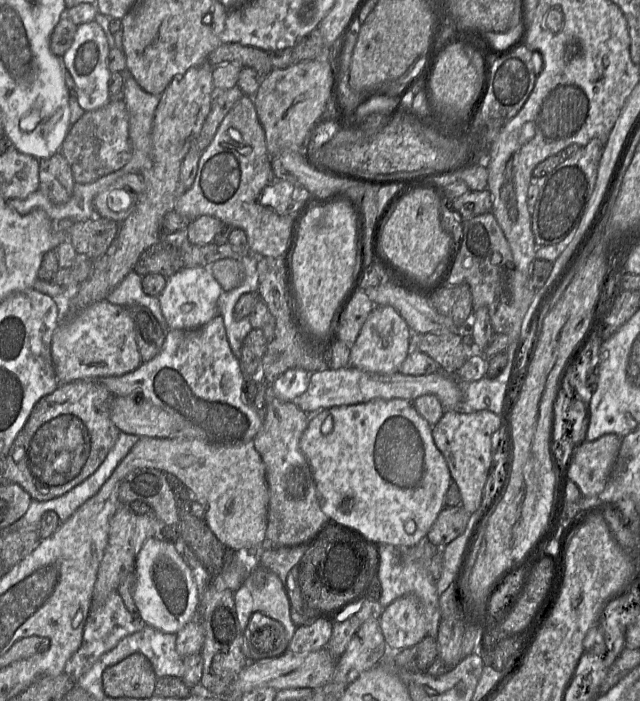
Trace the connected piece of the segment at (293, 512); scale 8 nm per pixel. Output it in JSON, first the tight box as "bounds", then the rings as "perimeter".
{"bounds":[253,387,330,549],"perimeter":[[[266,387],[266,410],[263,425],[253,439],[254,447],[265,465],[269,491],[266,539],[262,549],[308,545],[317,540],[317,534],[330,522],[320,506],[311,467],[302,453],[299,442],[305,432],[309,414],[293,402],[280,400],[273,387]]]}

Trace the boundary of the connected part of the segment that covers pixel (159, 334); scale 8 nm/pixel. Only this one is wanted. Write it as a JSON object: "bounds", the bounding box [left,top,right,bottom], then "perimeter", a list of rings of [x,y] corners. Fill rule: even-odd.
{"bounds":[125,304,166,362],"perimeter":[[[133,304],[125,307],[134,325],[135,338],[143,362],[155,358],[161,351],[166,335],[149,308]]]}

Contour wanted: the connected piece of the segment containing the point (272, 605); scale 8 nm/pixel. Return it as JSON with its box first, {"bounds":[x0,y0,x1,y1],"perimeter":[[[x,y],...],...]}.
{"bounds":[244,565,297,644],"perimeter":[[[257,565],[251,569],[244,586],[253,599],[252,613],[261,612],[282,623],[289,644],[297,626],[291,619],[290,600],[279,577],[264,566]]]}

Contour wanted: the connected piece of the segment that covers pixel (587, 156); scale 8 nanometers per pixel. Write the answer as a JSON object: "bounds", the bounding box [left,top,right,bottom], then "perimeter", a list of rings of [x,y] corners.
{"bounds":[531,139,605,247],"perimeter":[[[592,139],[582,146],[571,158],[561,162],[549,175],[536,180],[532,177],[531,184],[541,188],[531,216],[531,230],[537,247],[555,245],[567,237],[573,237],[577,231],[593,195],[598,166],[605,143],[599,139]]]}

